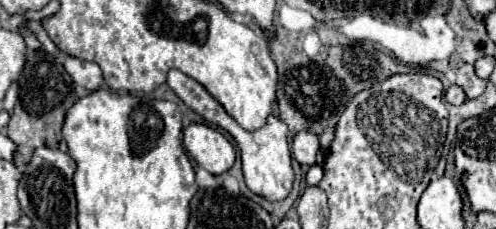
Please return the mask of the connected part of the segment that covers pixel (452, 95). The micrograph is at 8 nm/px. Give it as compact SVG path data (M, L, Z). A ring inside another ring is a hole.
M451 85L447 91L445 91L445 99L451 103L451 105L461 105L465 101L465 93L461 87L457 85Z

